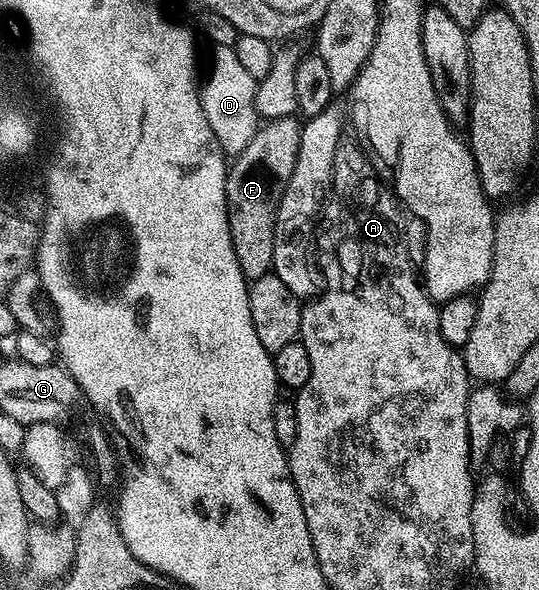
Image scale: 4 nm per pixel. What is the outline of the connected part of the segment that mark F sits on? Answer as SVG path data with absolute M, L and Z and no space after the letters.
M296 116L279 117L266 122L258 129L251 143L234 158L227 174L226 199L227 221L234 243L234 253L244 277L255 280L270 272L273 247L275 246L276 211L279 209L283 188L296 166L300 150L302 124Z

